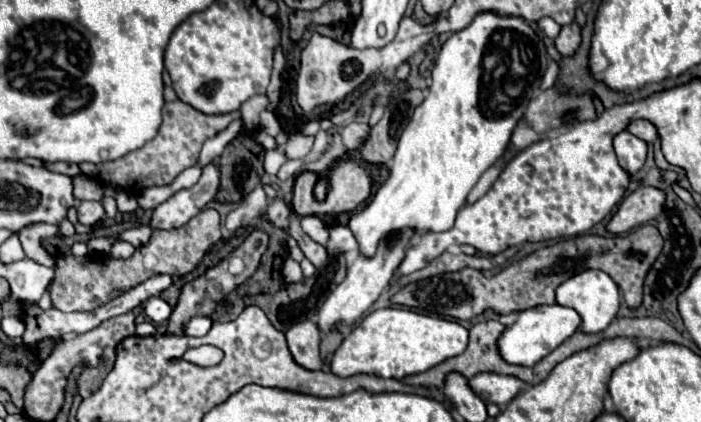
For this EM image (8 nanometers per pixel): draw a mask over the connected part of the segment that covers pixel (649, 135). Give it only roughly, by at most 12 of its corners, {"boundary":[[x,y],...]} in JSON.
{"boundary":[[635,120],[627,128],[645,142],[659,138],[657,126],[649,120]]}

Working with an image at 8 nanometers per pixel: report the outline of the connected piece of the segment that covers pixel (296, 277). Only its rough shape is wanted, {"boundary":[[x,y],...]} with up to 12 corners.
{"boundary":[[284,260],[281,275],[285,283],[303,280],[299,262]]}

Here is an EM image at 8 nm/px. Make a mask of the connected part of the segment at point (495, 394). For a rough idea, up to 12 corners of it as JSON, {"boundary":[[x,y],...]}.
{"boundary":[[485,372],[469,386],[485,404],[505,406],[523,390],[515,376]]}

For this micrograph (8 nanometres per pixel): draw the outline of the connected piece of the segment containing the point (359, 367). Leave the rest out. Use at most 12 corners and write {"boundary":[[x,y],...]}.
{"boundary":[[371,312],[331,360],[341,378],[401,380],[465,352],[467,328]]}

